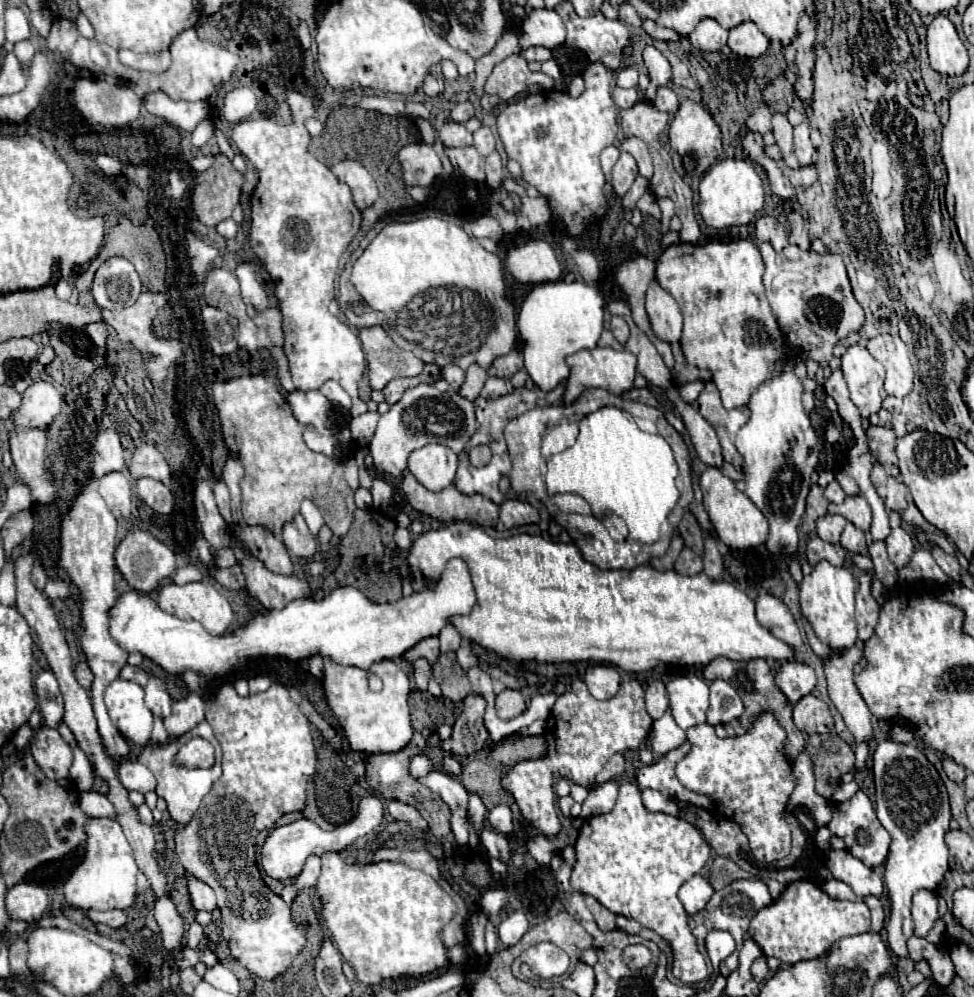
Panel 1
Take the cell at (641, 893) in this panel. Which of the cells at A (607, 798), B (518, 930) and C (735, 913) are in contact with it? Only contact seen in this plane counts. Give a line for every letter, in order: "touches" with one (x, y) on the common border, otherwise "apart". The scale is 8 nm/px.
A: touches (611, 810)
B: apart
C: touches (694, 936)

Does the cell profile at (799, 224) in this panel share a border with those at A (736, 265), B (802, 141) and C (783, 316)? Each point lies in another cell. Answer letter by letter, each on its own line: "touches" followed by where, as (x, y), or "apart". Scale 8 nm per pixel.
A: apart
B: apart
C: touches (799, 247)

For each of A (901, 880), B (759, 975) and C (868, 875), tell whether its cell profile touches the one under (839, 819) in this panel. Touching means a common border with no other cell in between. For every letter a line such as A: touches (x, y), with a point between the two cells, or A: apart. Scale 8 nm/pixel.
A: touches (884, 828)
B: apart
C: touches (860, 860)

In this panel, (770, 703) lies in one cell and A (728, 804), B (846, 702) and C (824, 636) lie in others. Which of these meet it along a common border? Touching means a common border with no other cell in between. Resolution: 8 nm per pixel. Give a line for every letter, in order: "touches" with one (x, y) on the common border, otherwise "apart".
A: touches (777, 721)
B: apart
C: apart

